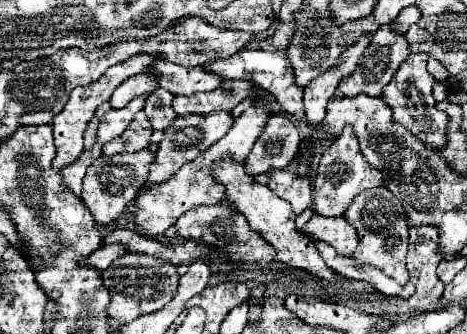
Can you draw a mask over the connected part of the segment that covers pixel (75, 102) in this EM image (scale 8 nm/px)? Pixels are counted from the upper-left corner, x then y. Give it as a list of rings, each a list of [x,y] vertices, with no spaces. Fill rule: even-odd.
[[[137,54],[135,58],[129,58],[129,62],[121,62],[121,64],[111,66],[99,80],[95,80],[87,86],[79,86],[71,92],[69,102],[65,104],[65,108],[53,118],[53,134],[55,134],[55,146],[57,146],[57,156],[53,160],[55,170],[61,170],[63,166],[67,166],[67,162],[75,162],[79,158],[79,154],[83,152],[83,132],[87,128],[87,122],[95,114],[97,106],[107,102],[111,98],[113,90],[123,84],[123,80],[127,80],[135,74],[141,74],[155,60],[159,60],[159,58],[147,58],[147,54]]]

